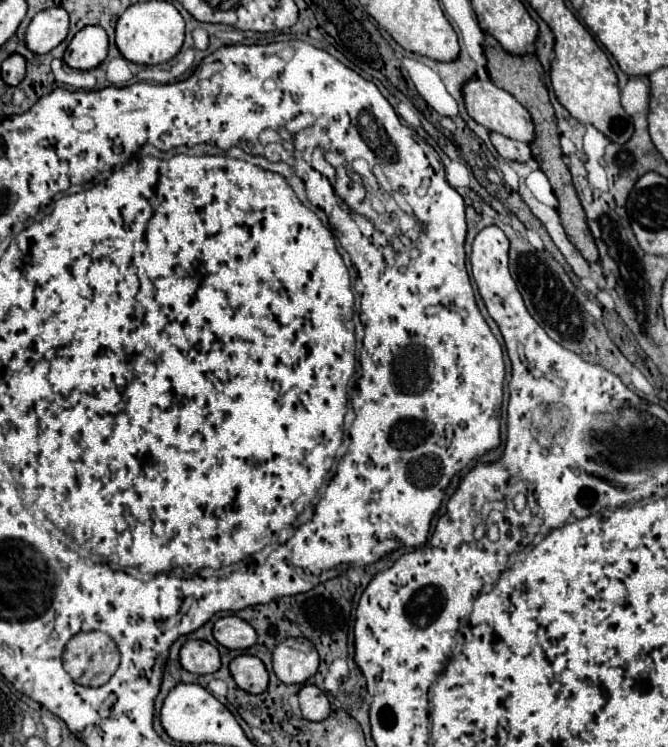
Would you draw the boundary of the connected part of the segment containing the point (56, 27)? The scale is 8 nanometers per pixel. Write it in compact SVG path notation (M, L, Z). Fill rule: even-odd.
M63 7L39 11L27 29L27 47L35 53L49 53L55 49L69 31L69 15Z

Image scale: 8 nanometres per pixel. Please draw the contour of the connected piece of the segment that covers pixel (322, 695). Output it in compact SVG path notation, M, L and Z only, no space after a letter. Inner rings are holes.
M315 685L301 687L299 703L301 703L303 717L309 721L323 721L331 713L331 703L329 703L327 693Z

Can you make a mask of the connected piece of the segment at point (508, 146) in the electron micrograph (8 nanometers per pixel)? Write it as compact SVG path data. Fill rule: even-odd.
M491 133L491 143L497 149L497 153L509 161L517 161L517 163L525 163L531 159L531 147L529 143L523 141L515 141L509 137L503 137L499 133Z

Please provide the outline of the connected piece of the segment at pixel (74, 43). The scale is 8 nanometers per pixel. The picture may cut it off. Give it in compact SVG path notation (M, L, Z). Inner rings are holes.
M87 25L71 39L63 61L73 69L89 71L95 69L99 63L103 63L107 51L109 51L109 39L103 27Z

